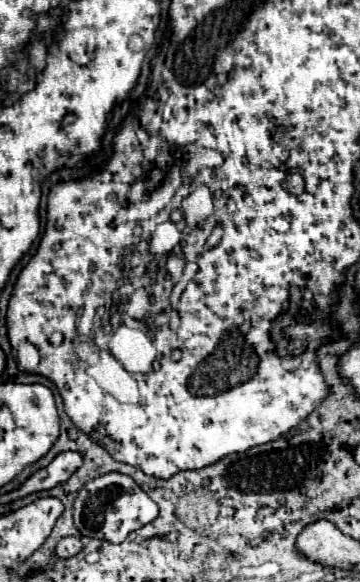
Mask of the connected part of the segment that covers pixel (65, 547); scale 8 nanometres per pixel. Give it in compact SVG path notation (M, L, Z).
M63 538L57 544L57 556L59 558L71 558L83 550L83 544L79 538Z

